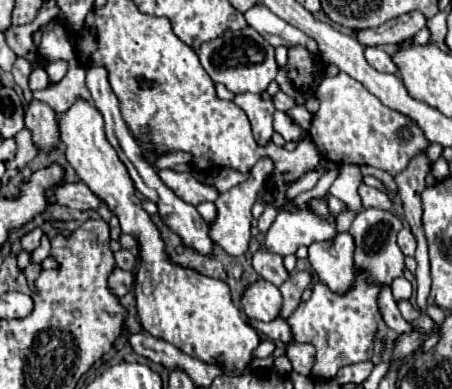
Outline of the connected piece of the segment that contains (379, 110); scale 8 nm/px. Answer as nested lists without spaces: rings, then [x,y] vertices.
[[[339,73],[337,77],[329,79],[325,77],[317,89],[317,95],[321,107],[313,115],[309,133],[311,141],[327,161],[337,165],[371,165],[395,175],[407,167],[415,153],[421,153],[429,147],[429,141],[423,137],[423,131],[413,119],[385,107],[347,73]]]

